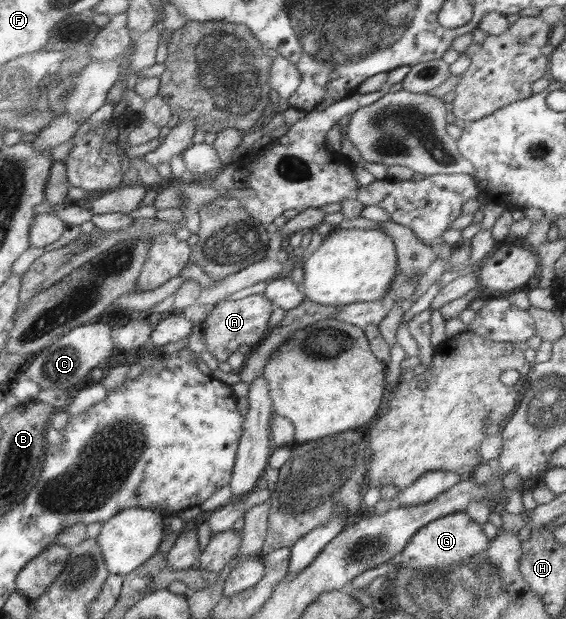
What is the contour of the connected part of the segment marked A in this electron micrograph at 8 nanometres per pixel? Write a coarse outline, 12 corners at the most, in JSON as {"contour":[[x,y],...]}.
{"contour":[[263,293],[217,302],[200,325],[221,363],[258,345],[274,304]]}

